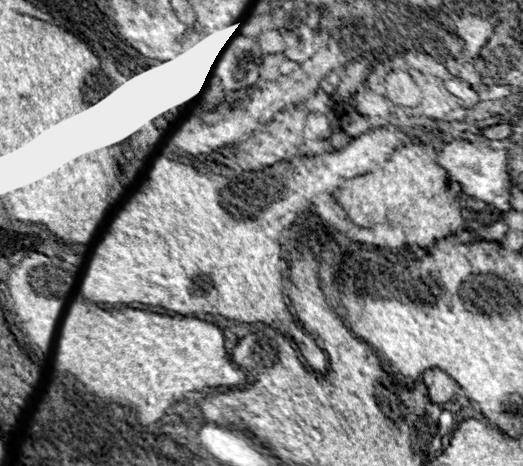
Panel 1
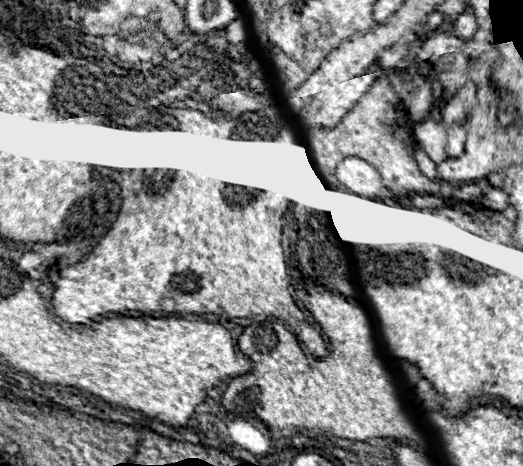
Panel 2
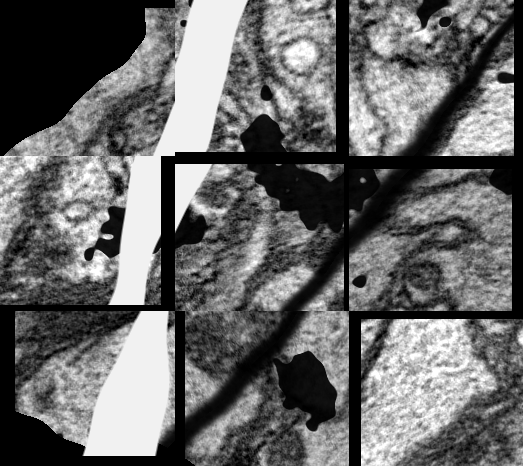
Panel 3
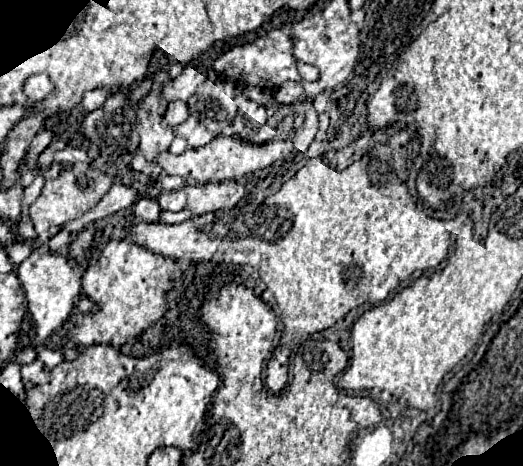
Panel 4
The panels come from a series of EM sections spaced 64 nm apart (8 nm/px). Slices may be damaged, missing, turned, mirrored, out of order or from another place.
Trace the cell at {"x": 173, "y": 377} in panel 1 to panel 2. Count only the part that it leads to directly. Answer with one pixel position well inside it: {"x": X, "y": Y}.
{"x": 154, "y": 365}

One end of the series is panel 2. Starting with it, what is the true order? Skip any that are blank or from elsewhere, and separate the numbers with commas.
2, 3, 1, 4

